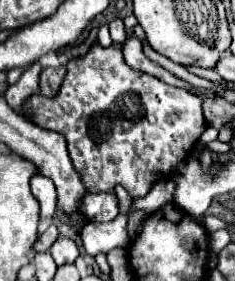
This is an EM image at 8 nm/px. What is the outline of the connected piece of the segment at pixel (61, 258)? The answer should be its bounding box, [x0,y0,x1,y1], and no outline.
[49,237,79,265]

